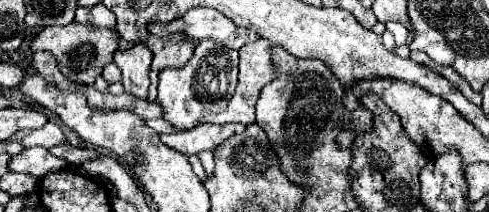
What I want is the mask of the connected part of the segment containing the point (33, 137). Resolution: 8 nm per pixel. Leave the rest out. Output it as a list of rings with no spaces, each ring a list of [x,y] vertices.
[[[48,121],[42,129],[36,129],[36,131],[24,131],[24,133],[16,133],[16,139],[22,141],[22,145],[28,149],[28,147],[54,147],[54,145],[60,145],[60,143],[68,143],[68,139],[64,137],[62,133],[62,127],[56,123],[56,121]]]

